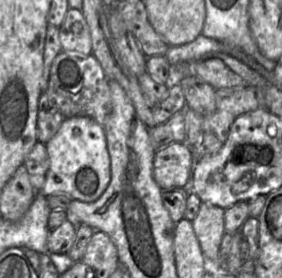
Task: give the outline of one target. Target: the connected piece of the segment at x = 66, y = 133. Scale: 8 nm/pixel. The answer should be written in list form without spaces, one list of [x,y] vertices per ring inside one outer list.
[[[86,116],[64,118],[58,131],[45,144],[49,168],[45,182],[37,193],[47,198],[51,195],[67,195],[82,202],[96,201],[111,180],[110,156],[104,127]]]

